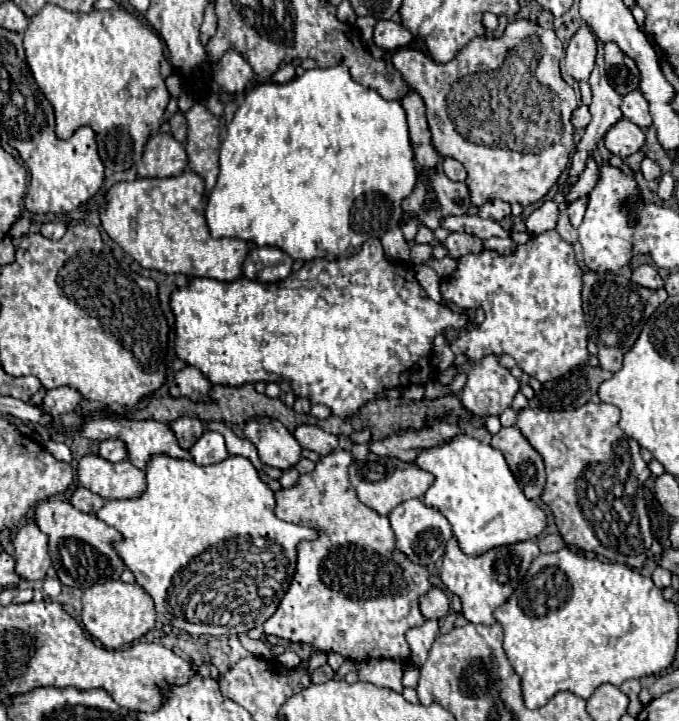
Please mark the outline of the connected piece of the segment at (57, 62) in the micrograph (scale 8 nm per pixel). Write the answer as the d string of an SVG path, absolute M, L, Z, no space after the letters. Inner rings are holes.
M46 4L36 16L30 18L24 42L32 76L46 100L54 106L56 136L66 140L80 126L90 126L96 132L98 154L106 170L122 172L132 168L142 156L144 144L151 136L153 122L162 122L170 100L164 78L160 76L160 62L164 58L160 36L122 8L82 14L68 12L56 4Z

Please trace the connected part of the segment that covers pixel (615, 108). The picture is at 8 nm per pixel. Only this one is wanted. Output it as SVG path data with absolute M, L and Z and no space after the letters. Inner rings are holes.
M598 44L598 58L596 66L590 74L590 86L592 86L592 122L588 124L580 144L576 146L576 154L572 156L572 166L568 170L568 184L574 184L578 176L584 170L584 160L590 152L594 152L596 142L604 138L604 134L622 118L622 96L616 94L616 90L608 84L606 72L604 72L604 54L602 54L602 44Z

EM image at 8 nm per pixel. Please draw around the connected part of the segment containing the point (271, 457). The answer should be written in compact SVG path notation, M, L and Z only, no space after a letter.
M252 418L244 426L244 434L256 446L262 464L288 470L302 458L300 444L278 420Z

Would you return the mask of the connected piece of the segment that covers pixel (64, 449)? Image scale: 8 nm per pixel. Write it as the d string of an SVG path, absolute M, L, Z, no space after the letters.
M50 440L50 442L46 444L46 450L48 450L54 458L58 458L58 460L64 460L64 462L70 462L70 460L72 460L70 448L68 448L64 442L54 442L54 440Z

